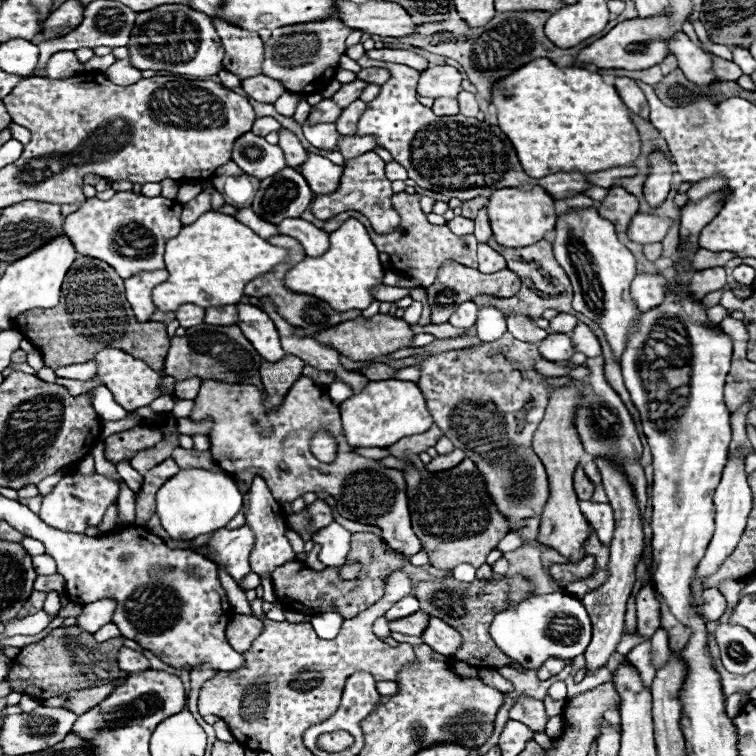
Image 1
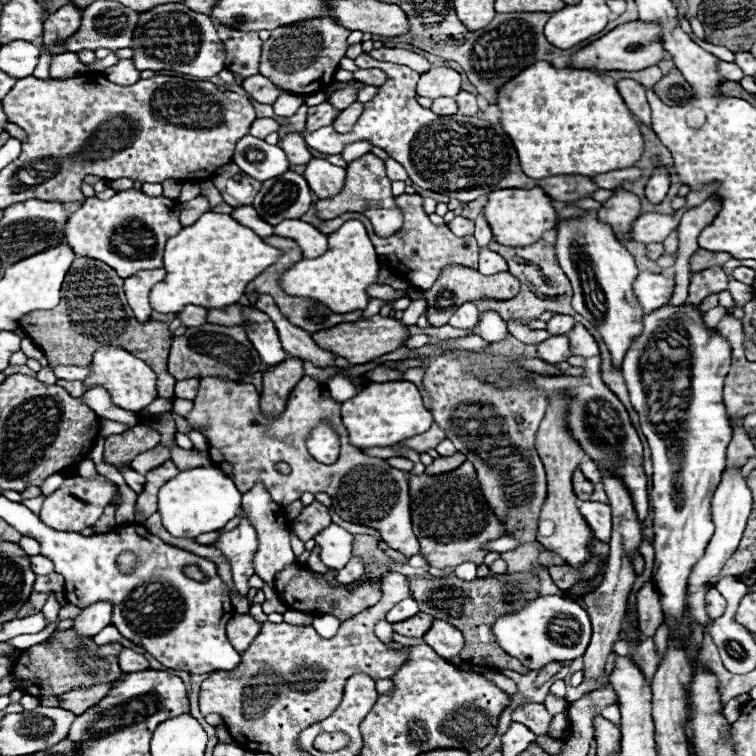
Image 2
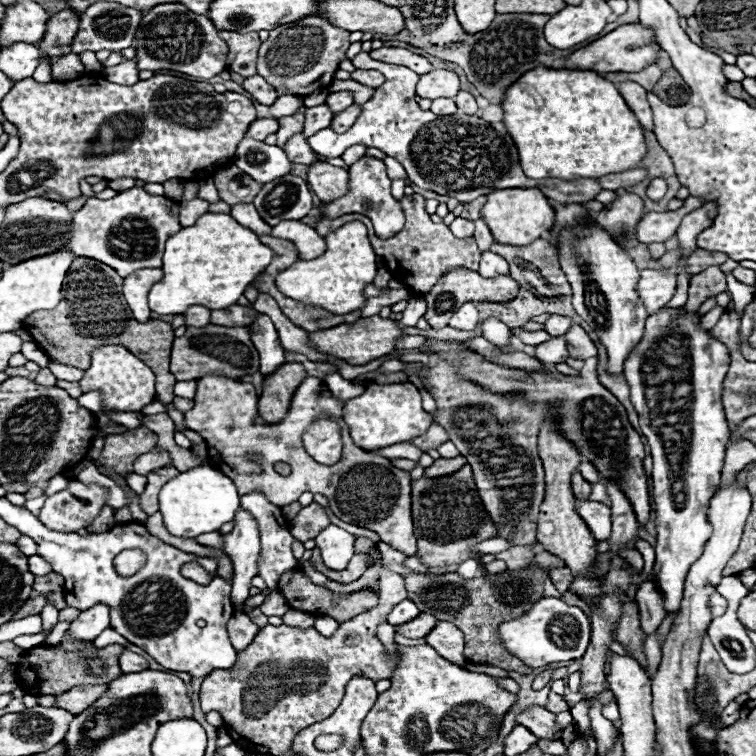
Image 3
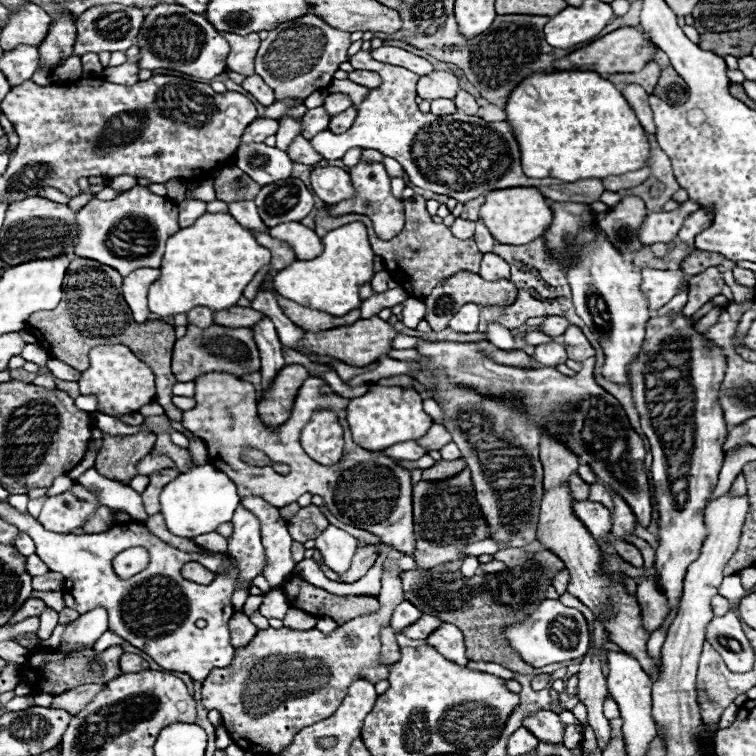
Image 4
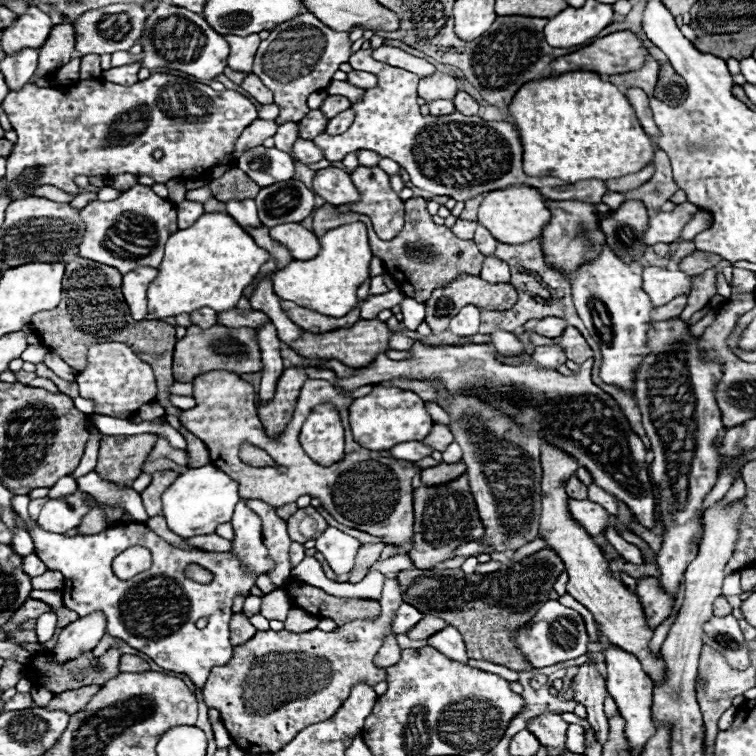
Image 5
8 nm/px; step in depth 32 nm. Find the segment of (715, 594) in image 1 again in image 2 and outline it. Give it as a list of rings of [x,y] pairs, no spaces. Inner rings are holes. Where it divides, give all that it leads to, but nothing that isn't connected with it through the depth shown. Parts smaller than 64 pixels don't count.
[[[710,588],[706,592],[706,612],[708,612],[708,618],[716,620],[724,614],[726,610],[726,600],[722,598],[722,594],[716,590],[716,588]]]

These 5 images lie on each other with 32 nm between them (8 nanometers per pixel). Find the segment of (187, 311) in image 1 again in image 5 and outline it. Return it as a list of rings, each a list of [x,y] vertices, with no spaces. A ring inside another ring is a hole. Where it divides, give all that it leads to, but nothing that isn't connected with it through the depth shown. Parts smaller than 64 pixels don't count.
[[[198,308],[190,312],[190,322],[200,328],[210,328],[212,324],[216,324],[216,312],[212,308]]]

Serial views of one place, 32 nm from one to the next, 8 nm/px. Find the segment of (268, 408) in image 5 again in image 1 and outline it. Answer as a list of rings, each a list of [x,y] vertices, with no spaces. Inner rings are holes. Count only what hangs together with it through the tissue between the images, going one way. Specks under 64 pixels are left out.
[[[288,354],[278,362],[262,360],[260,374],[262,374],[264,390],[268,394],[268,404],[266,404],[268,408],[278,406],[282,402],[282,396],[288,392],[286,388],[290,388],[290,384],[294,384],[294,380],[302,376],[302,368],[304,368],[304,362]]]

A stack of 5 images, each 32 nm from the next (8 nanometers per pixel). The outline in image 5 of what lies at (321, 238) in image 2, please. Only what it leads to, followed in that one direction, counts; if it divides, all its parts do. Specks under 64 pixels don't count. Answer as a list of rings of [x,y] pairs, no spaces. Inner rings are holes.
[[[278,224],[270,230],[270,236],[284,244],[294,260],[310,260],[320,252],[318,236],[302,224]]]

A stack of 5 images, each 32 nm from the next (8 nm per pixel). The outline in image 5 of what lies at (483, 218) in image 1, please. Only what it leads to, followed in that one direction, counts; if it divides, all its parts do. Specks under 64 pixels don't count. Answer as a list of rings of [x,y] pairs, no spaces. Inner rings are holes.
[[[478,224],[478,228],[476,228],[474,242],[476,242],[476,246],[480,248],[482,254],[494,254],[494,248],[496,248],[496,244],[498,244],[498,240],[492,238],[490,232],[488,232],[484,226],[480,226],[480,224]]]

